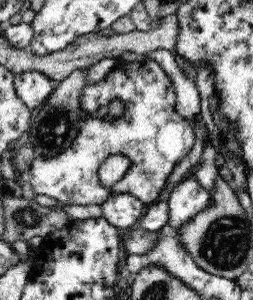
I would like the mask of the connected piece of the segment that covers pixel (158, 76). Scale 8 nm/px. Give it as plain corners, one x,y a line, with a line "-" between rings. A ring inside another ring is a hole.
138,55
136,60
132,61
132,62
125,62
125,61
122,61
122,60
118,59
117,64
111,69
111,72
108,72
104,77
101,77
101,80
98,80
96,83
88,84
87,86
85,86
85,88
83,88
83,94
81,94
81,98
79,98
79,99
81,99
81,105
83,105
83,109
85,109
85,111
87,111
87,116
85,116
85,120
83,120
83,122
81,122
81,128
79,128
79,134
77,134
77,138
75,138
75,140
73,140
73,142
70,144
70,147
66,148
62,153
59,153
59,154
55,155
54,157
49,157
49,158
44,158
41,155
36,157
36,160
33,162
33,164
31,164
31,168
28,171
28,173
29,173
29,182
31,183
31,186
33,187
34,192
37,193
37,194
43,195
43,196
47,196
49,198
54,198
58,202
73,205
73,206
89,206
91,204
94,204
95,206
102,206
102,204
111,195
117,194
117,193
119,193
119,194
129,194
131,196
134,196
137,200
140,200
145,205
151,203
160,194
161,188
163,186
163,183
165,182
165,178
167,178
167,175
169,173
171,173
173,168
175,168
175,166
177,166
177,164
179,164
179,162
184,160
184,158
187,156
187,154
189,154
189,152
191,152
191,147
193,146
193,141
195,140
195,133
193,133
193,128
194,128
193,124
191,124
191,122
189,122
189,119
183,117
183,115
181,115
181,113
179,113
179,111
177,111
176,94
175,94
171,79
162,71
162,68
156,62
153,62
152,60
149,60
148,56
-
115,100
118,100
119,102
121,102
121,104
123,104
122,113
118,117
115,117
114,119
109,119
109,117
101,117
101,118
95,117
95,118
92,118
92,116
88,116
88,114
90,112
95,113
95,112
97,112
97,110
101,110
101,106
107,106
107,104
111,104
111,102
115,102
-
115,154
121,154
121,156
125,156
125,158
127,158
127,160
129,160
129,169
128,169
127,172
125,172
125,174
121,177
121,179
114,184
114,186
112,188
112,190
114,190
113,191
114,193
110,194
109,189
105,189
105,187
103,187
101,185
101,183
99,183
99,177
97,177
97,173
98,173
99,167
101,166
101,164
103,163
105,158
109,158
109,156
115,156

